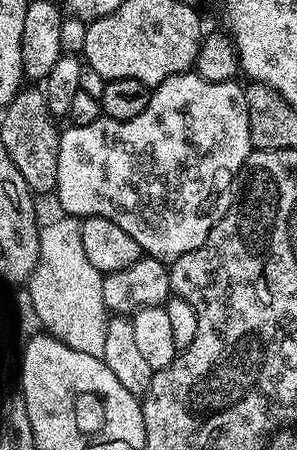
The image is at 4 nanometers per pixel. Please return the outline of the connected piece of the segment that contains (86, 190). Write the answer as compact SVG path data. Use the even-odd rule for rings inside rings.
M189 70L187 72L179 72L176 76L171 76L163 80L161 84L155 85L151 89L152 97L146 106L146 110L142 110L142 114L138 114L138 118L130 118L129 120L109 120L101 118L90 122L90 126L78 126L72 124L68 129L64 128L60 133L60 145L58 146L58 178L56 189L54 191L54 198L60 203L61 213L67 214L69 217L83 218L86 216L97 216L98 218L110 218L110 222L118 222L118 226L122 226L122 230L126 230L126 234L130 234L130 238L134 238L134 242L138 242L141 253L152 256L156 260L163 260L171 262L182 258L182 254L190 254L194 250L198 250L198 246L202 246L202 242L206 242L206 238L210 234L210 230L214 230L214 226L228 213L230 207L230 200L227 200L228 191L232 188L232 183L237 183L238 177L241 175L242 169L248 156L254 151L252 147L252 139L250 138L250 114L246 110L246 94L244 88L239 85L236 80L227 80L226 82L210 82L206 78L197 76L195 71Z

